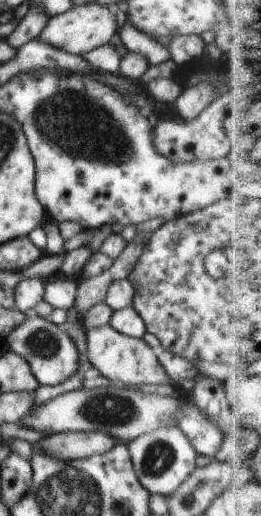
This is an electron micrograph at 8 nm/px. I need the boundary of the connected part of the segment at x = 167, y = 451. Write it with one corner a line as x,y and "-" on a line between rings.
160,428
152,433
142,434
129,442
127,448
134,473
137,473
144,489
150,494
160,493
165,497
176,491
203,461
180,428

